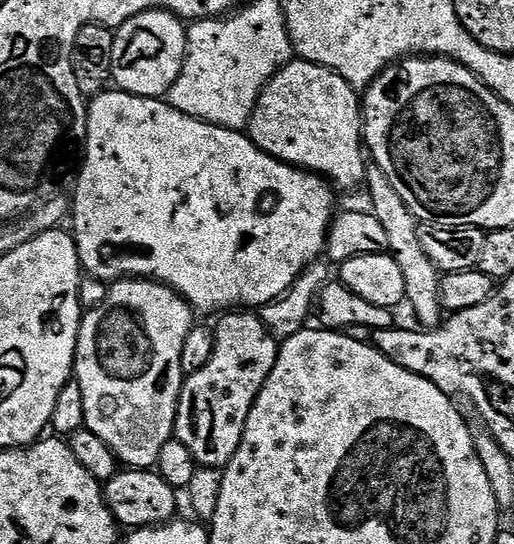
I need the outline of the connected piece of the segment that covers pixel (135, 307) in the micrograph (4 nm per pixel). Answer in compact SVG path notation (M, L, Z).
M122 278L107 287L108 295L93 308L83 315L80 324L80 335L76 341L76 365L74 367L74 381L82 388L82 408L84 409L84 425L98 440L102 440L116 454L117 459L125 467L133 470L153 469L158 460L158 452L162 452L166 440L174 436L176 429L176 413L178 412L178 400L180 390L184 386L186 377L182 368L182 344L186 344L186 336L192 331L194 325L194 311L188 305L179 291L165 286L163 282L154 282L151 278Z

